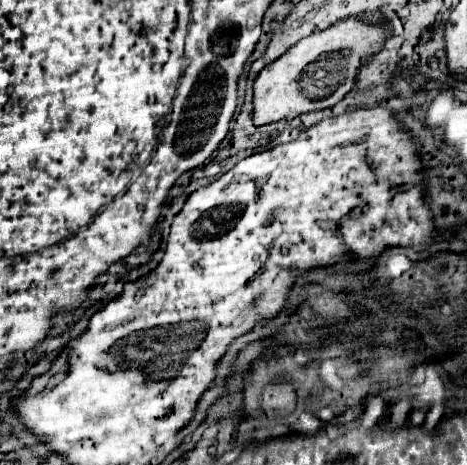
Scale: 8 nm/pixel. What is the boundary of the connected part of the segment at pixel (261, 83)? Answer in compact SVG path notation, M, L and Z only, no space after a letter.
M347 19L325 31L315 31L295 43L285 55L257 73L253 93L253 125L267 125L287 119L289 115L301 115L337 105L345 93L351 91L363 59L379 51L387 35L387 29Z

